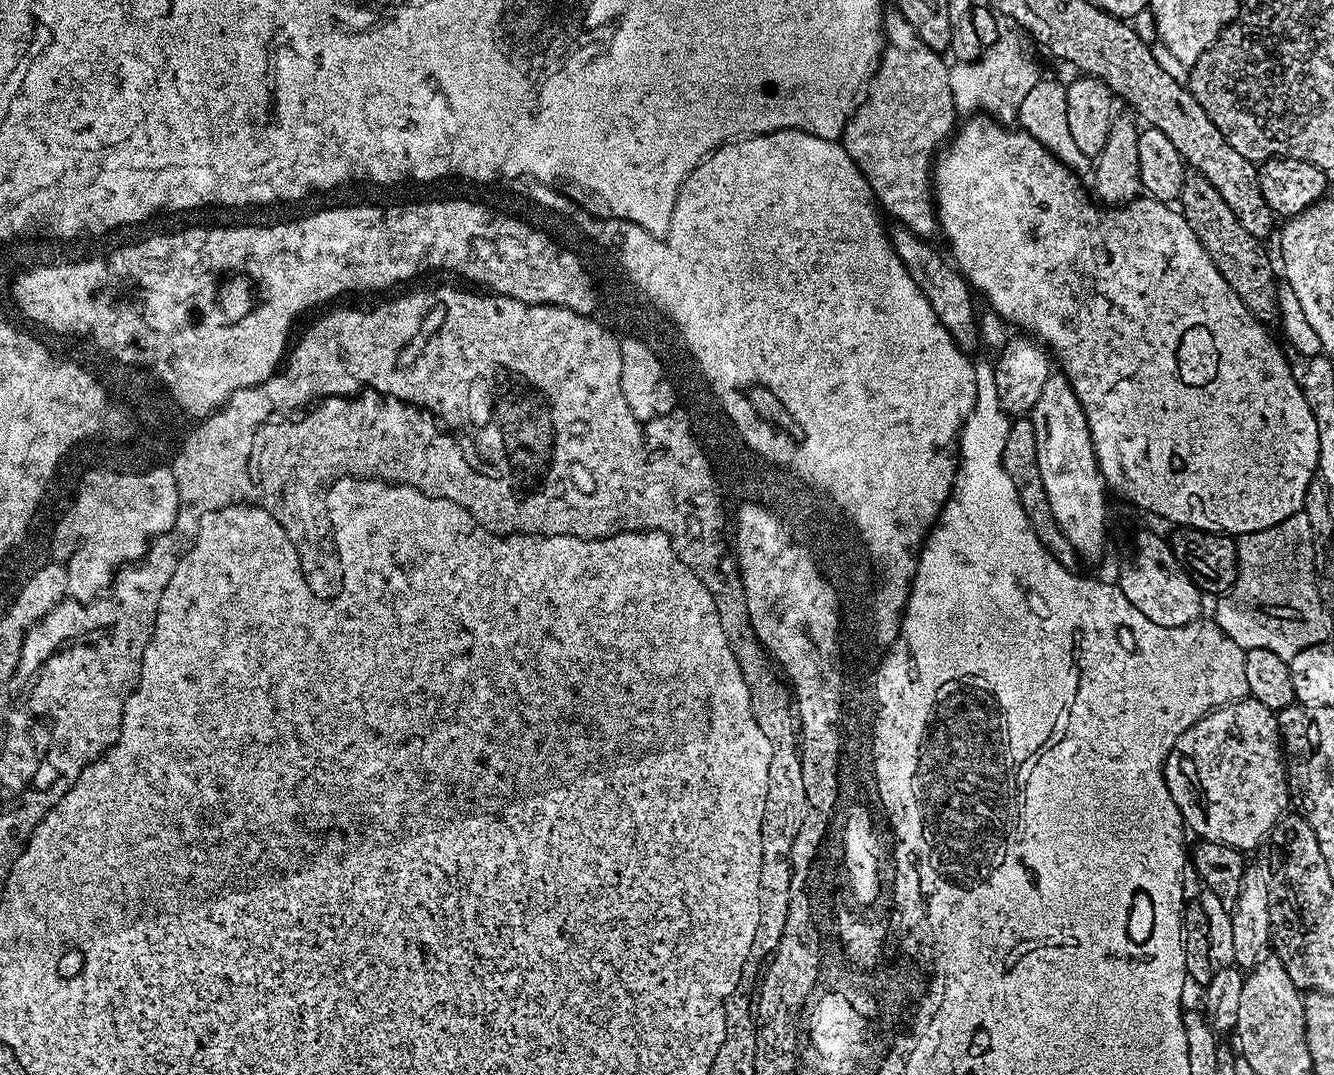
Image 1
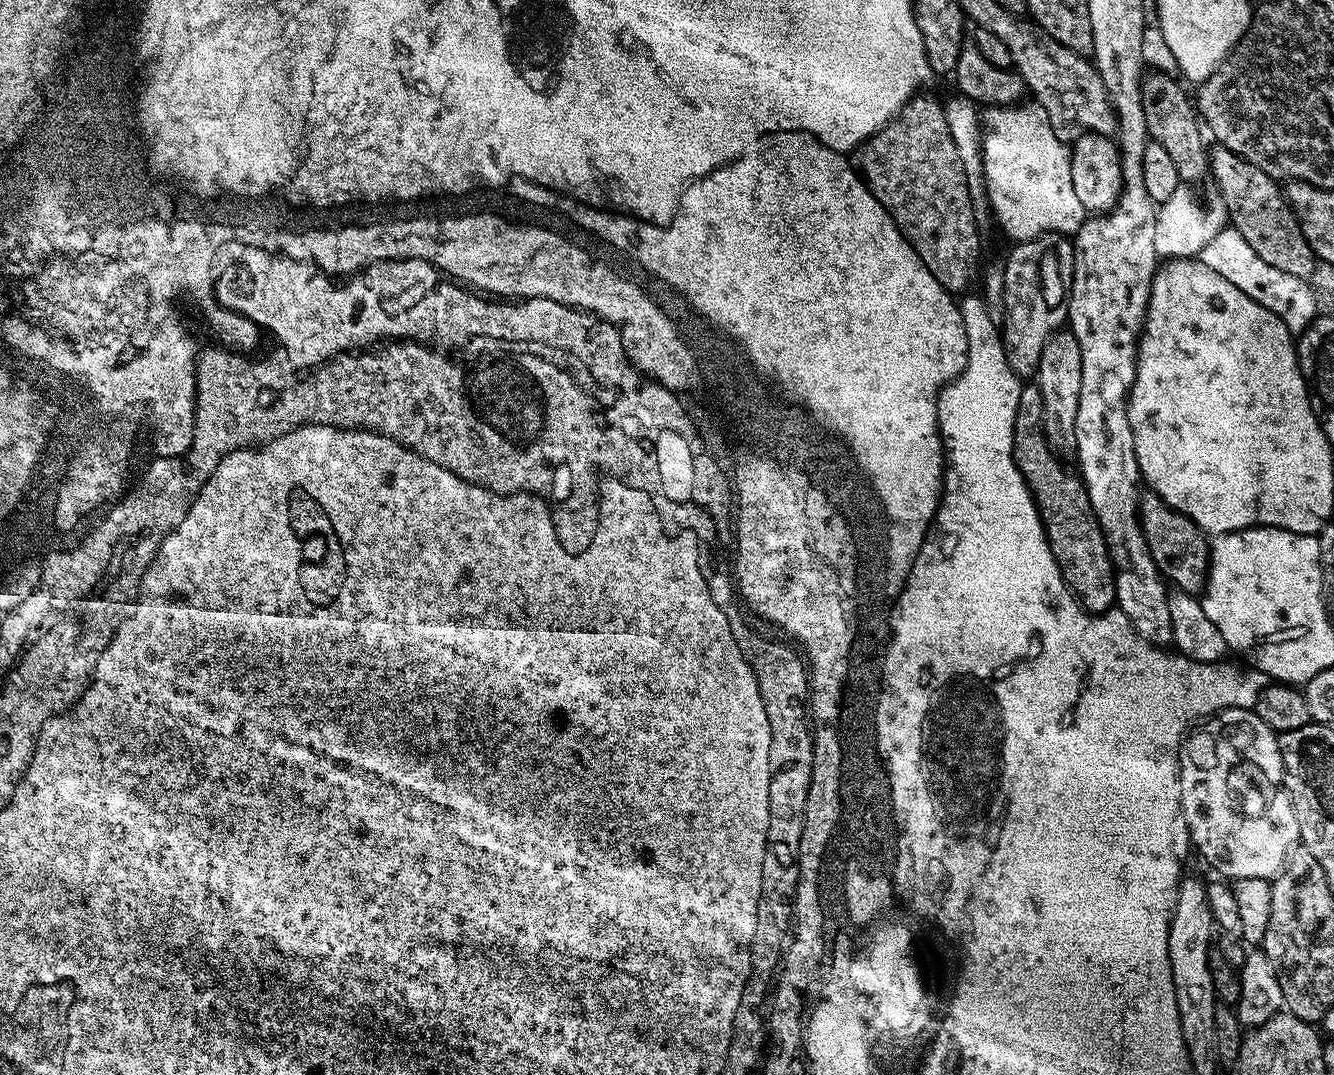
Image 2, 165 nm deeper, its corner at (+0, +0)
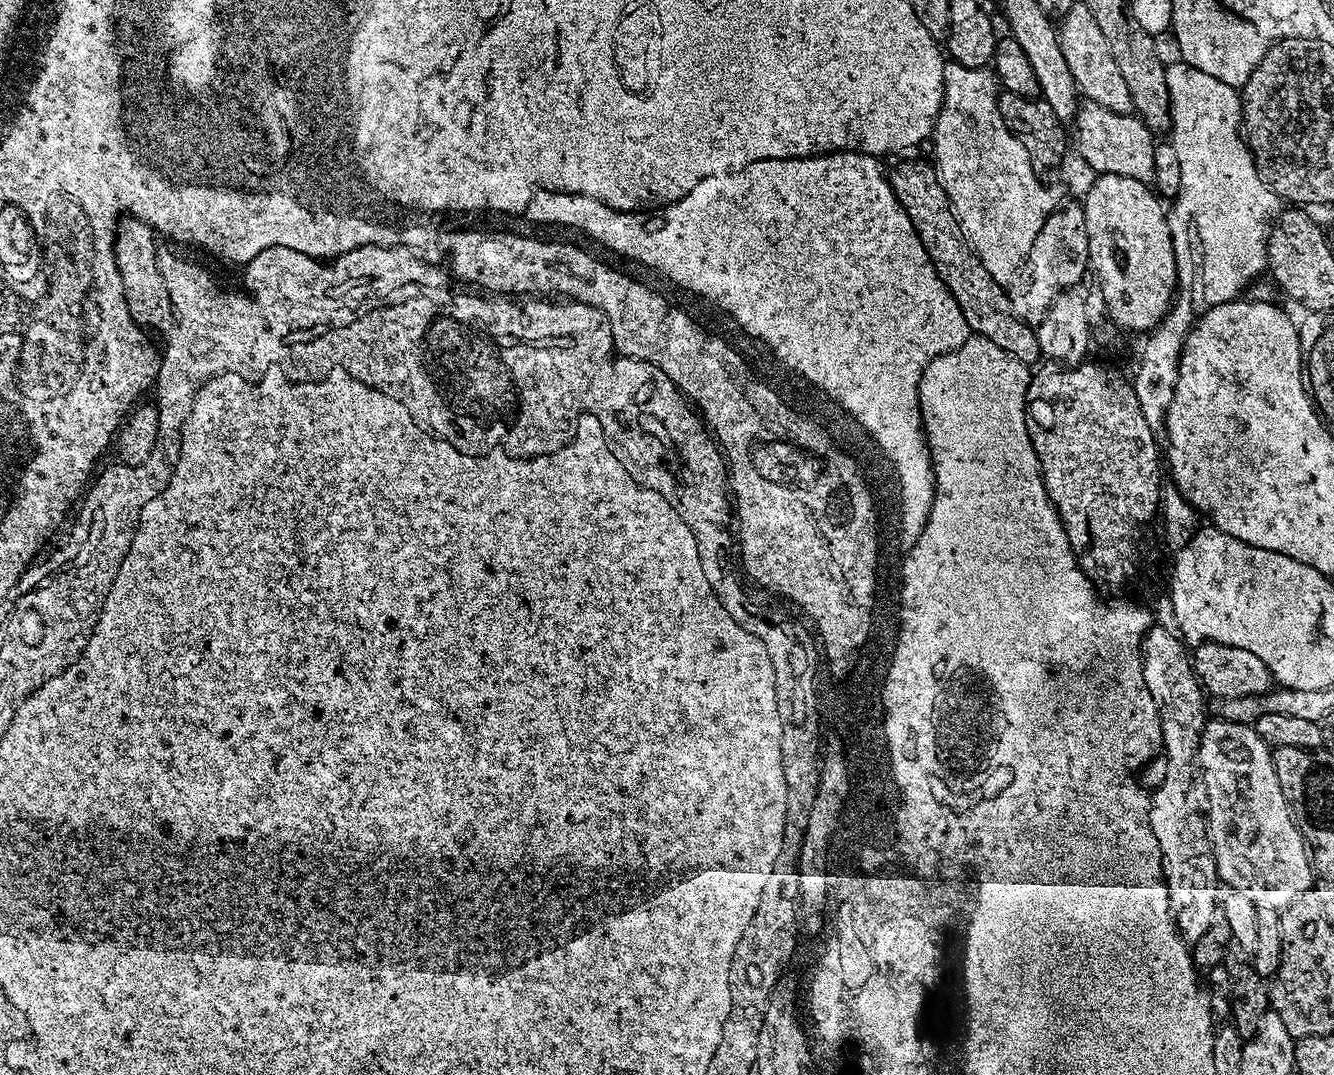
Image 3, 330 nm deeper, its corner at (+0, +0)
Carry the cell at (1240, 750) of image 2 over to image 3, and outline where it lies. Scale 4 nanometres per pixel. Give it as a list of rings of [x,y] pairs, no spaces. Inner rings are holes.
[[[1235,718],[1227,719],[1209,719],[1205,723],[1196,751],[1198,772],[1202,777],[1202,796],[1206,801],[1208,837],[1216,859],[1216,875],[1228,888],[1246,894],[1246,898],[1250,898],[1257,908],[1283,910],[1289,904],[1297,903],[1303,897],[1300,895],[1307,890],[1308,883],[1313,883],[1310,849],[1278,782],[1272,749],[1262,742],[1262,738],[1258,738],[1253,725],[1242,724]]]

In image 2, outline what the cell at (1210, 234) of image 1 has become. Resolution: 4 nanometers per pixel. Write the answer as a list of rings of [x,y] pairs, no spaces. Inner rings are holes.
[[[1149,71],[1141,80],[1142,110],[1146,114],[1146,130],[1149,137],[1156,140],[1158,146],[1163,146],[1166,154],[1170,154],[1181,181],[1189,186],[1196,186],[1204,174],[1206,176],[1209,173],[1210,148],[1209,145],[1204,145],[1205,133],[1202,131],[1202,121],[1193,97],[1191,100],[1184,93],[1185,85],[1175,75],[1173,76],[1167,76],[1164,72]]]

